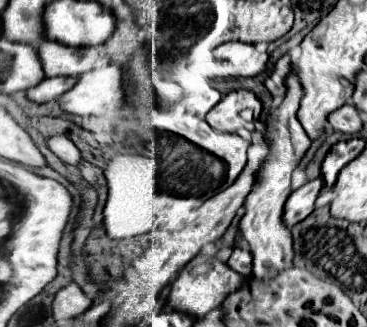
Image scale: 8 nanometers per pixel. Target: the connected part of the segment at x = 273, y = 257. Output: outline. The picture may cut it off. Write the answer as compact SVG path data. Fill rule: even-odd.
M290 74L286 84L288 84L286 98L274 110L276 120L272 122L272 126L268 126L270 132L266 134L266 138L270 142L270 154L262 162L262 168L258 172L258 184L250 192L250 196L246 198L246 202L244 202L246 214L240 220L242 236L248 240L250 252L254 256L254 272L252 272L252 276L258 278L258 280L270 280L270 278L278 276L278 272L294 266L294 240L292 240L290 230L282 224L282 206L284 206L284 202L286 202L286 198L290 194L292 170L298 166L300 158L308 150L310 138L306 136L302 124L296 118L298 102L300 102L300 96L302 96L300 82L298 82L298 78L294 74Z

